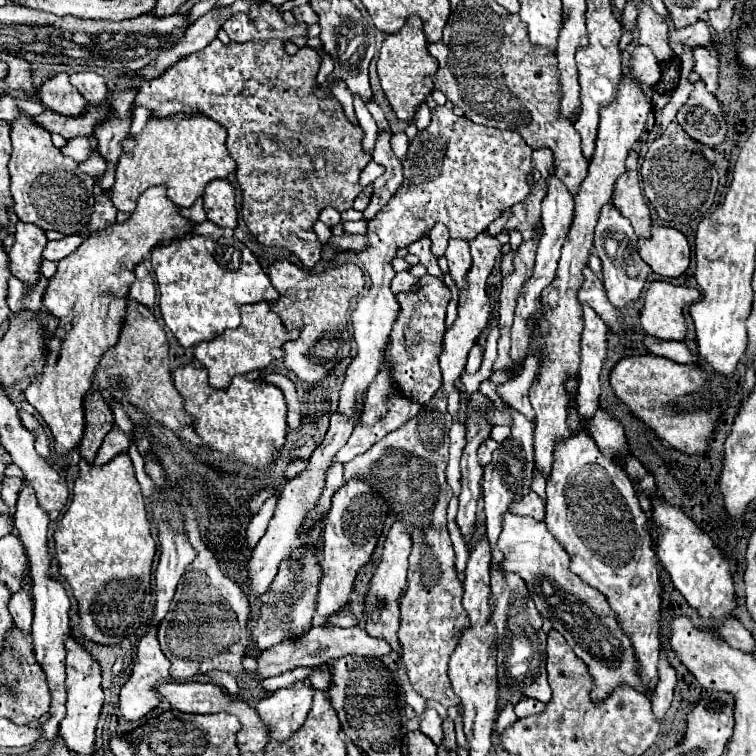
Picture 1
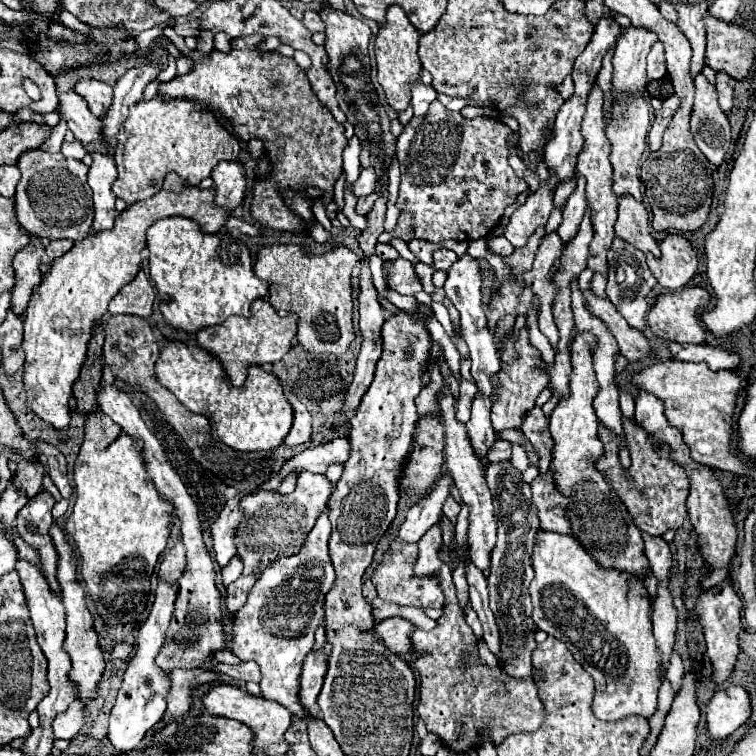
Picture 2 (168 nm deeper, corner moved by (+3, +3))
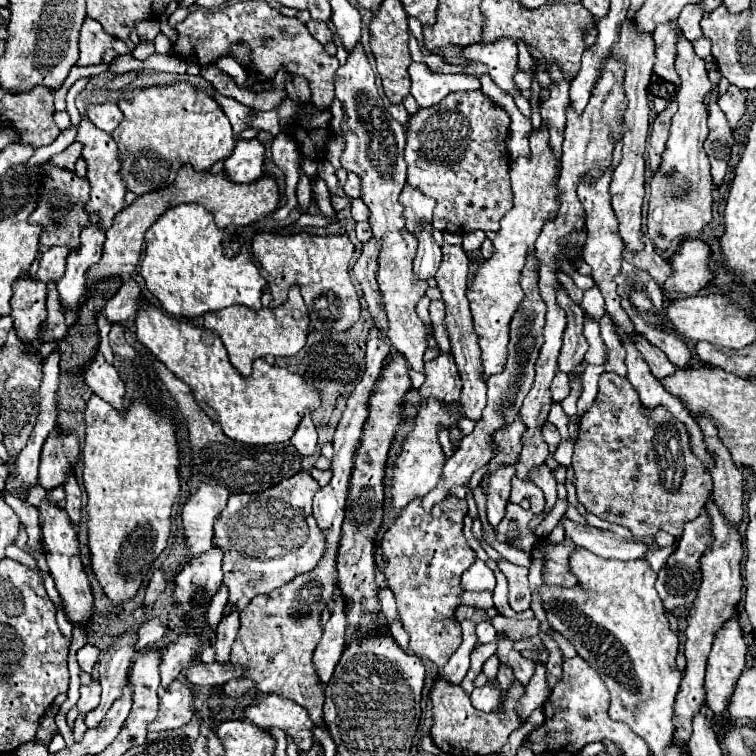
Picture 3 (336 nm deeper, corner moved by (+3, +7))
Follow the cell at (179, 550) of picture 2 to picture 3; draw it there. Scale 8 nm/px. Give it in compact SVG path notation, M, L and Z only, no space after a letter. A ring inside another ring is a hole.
M157 569L149 581L149 587L147 587L147 595L145 595L145 605L151 605L163 591L165 587L169 585L169 579L167 579L167 573L163 569Z

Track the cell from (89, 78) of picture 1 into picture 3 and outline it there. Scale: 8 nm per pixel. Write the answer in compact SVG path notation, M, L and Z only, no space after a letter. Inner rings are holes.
M105 101L105 103L97 103L97 105L89 103L89 105L85 107L85 111L87 111L87 117L89 117L99 129L103 129L103 131L107 131L107 133L113 133L113 129L115 129L115 127L121 123L121 119L123 119L123 113L121 113L119 105L113 103L113 101Z

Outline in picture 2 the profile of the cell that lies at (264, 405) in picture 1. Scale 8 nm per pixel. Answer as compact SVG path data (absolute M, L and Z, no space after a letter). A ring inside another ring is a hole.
M165 341L155 365L157 379L191 411L201 411L211 419L211 433L215 439L237 451L271 451L287 437L293 423L293 409L283 393L279 379L259 365L249 367L245 385L235 387L227 379L223 365L209 351L199 345L185 345L181 341Z

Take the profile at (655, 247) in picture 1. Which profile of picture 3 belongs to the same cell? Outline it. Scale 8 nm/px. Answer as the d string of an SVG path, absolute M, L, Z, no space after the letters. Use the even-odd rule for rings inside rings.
M701 239L681 241L671 257L673 273L665 281L665 289L681 291L687 295L695 295L699 289L703 289L713 277L707 265L709 251L709 245Z

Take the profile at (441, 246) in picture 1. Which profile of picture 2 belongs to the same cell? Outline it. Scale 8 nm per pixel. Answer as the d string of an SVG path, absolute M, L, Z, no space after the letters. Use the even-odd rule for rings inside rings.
M439 249L439 251L433 253L433 269L435 269L435 271L449 271L451 265L453 265L457 259L459 259L459 257L457 257L453 251L449 251L449 249Z

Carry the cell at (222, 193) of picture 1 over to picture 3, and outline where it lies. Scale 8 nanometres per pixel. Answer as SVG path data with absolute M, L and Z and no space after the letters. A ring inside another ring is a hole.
M241 139L235 151L225 159L225 175L233 183L251 183L263 175L265 147L259 139Z

